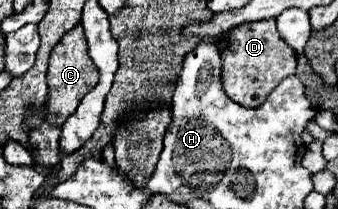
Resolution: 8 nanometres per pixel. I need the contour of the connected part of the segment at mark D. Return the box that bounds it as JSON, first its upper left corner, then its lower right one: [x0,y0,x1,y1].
[223,20,295,108]

